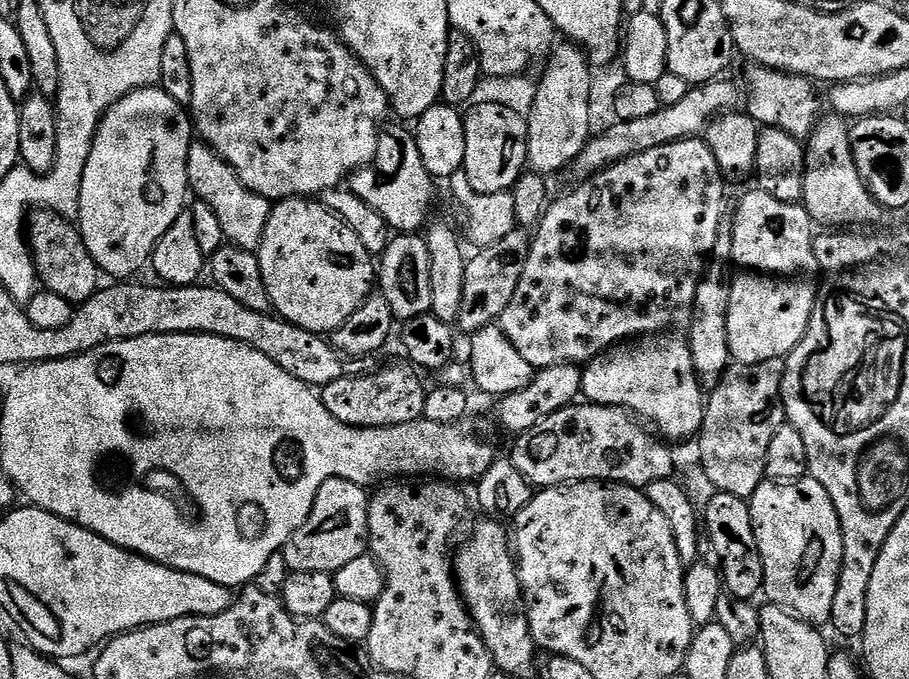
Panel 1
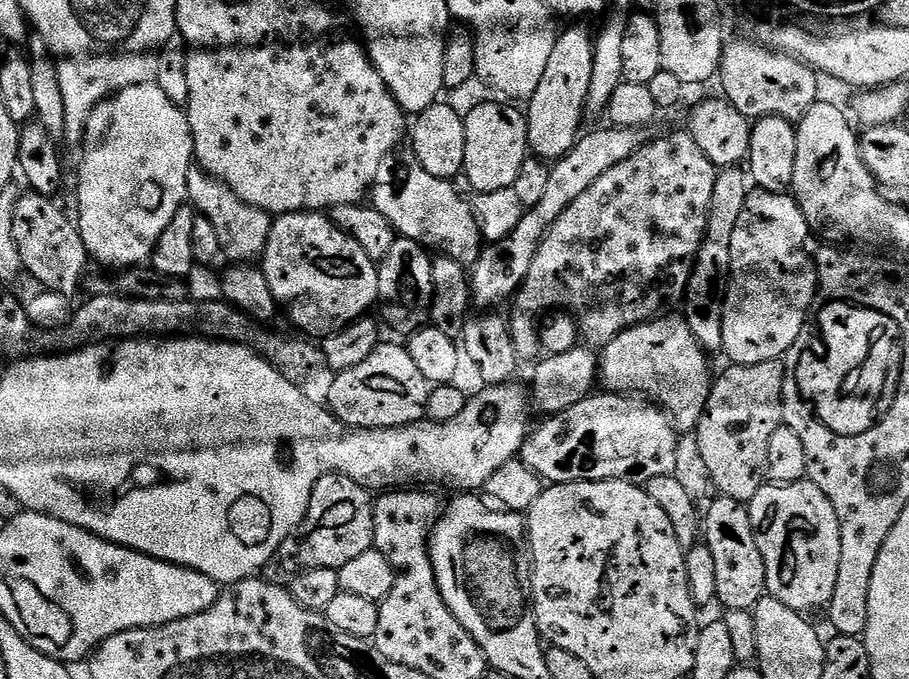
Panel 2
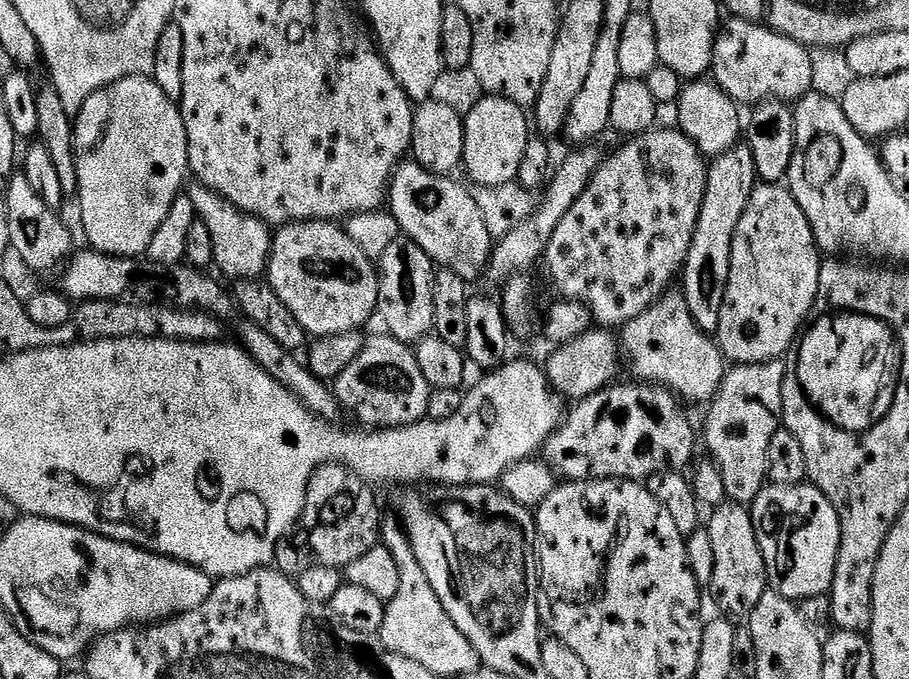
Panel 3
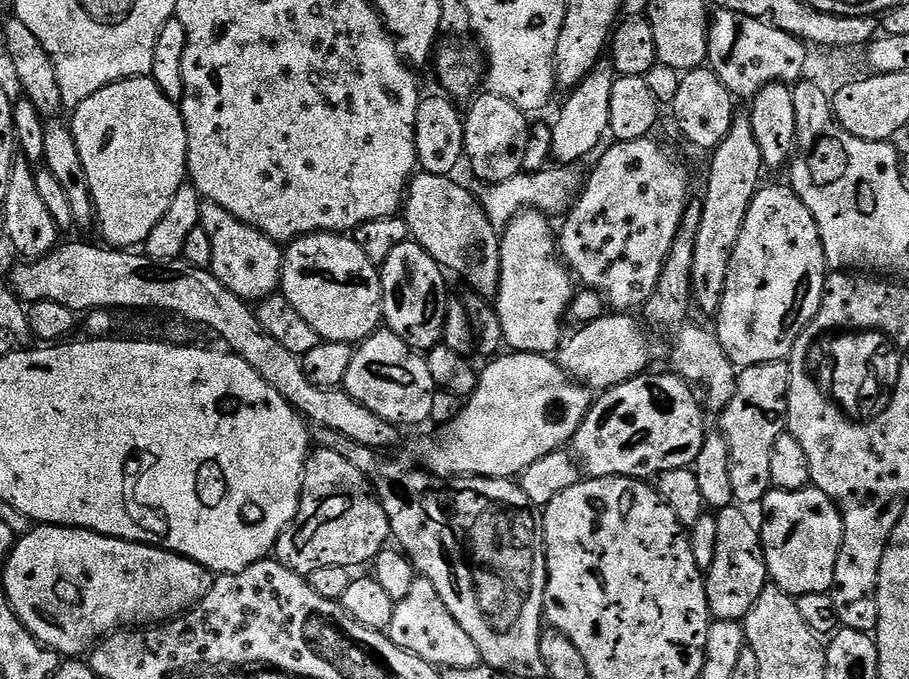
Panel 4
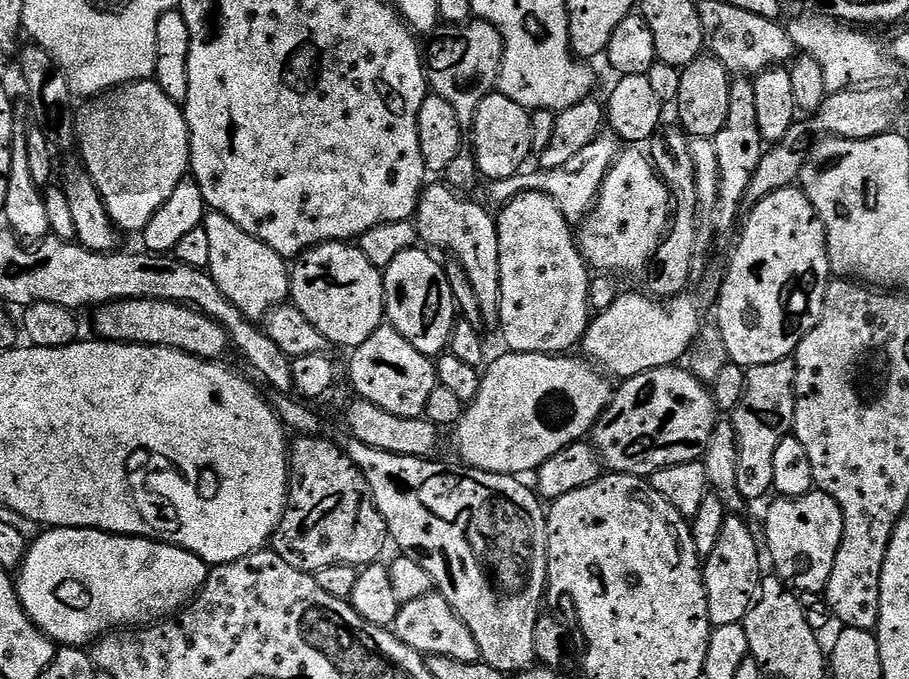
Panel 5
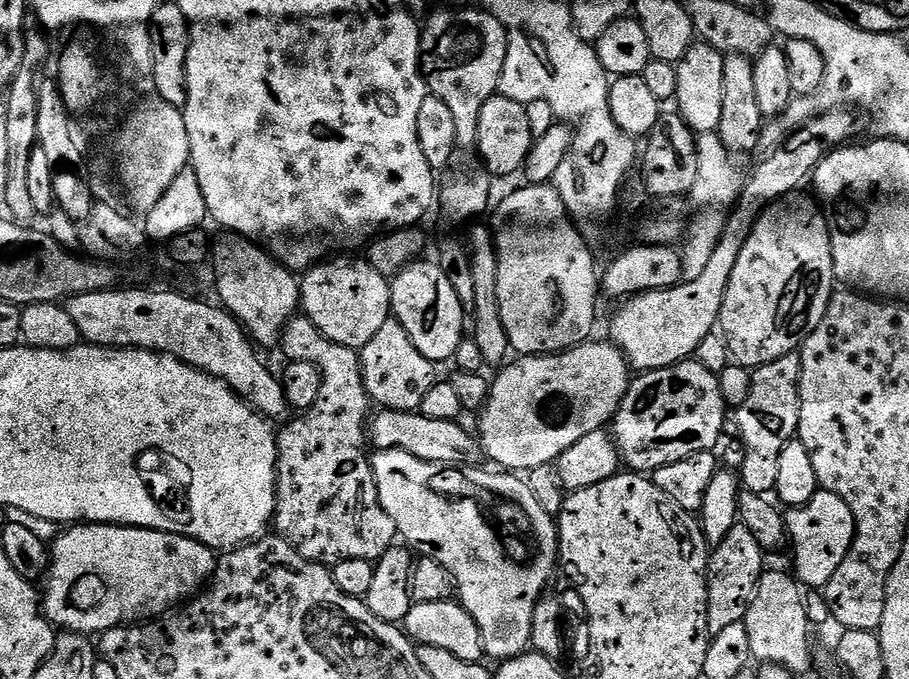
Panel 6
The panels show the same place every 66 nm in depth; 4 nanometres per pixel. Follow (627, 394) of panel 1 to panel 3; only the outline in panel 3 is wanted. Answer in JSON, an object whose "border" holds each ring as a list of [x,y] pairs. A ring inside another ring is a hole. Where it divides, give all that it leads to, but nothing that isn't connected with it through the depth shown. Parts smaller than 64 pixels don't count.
{"border":[[[669,290],[656,303],[651,304],[638,318],[624,325],[618,336],[626,368],[633,372],[637,381],[654,384],[658,388],[667,388],[673,396],[681,401],[689,400],[692,404],[707,405],[720,390],[724,381],[726,361],[720,345],[709,333],[702,331],[690,314],[690,306],[686,306],[683,291]]]}

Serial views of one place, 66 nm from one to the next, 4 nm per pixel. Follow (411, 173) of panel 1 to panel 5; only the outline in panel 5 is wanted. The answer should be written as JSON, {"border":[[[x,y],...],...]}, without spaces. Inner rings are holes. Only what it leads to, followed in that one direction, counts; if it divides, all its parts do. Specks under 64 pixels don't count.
{"border":[[[429,183],[420,193],[420,205],[416,207],[414,223],[419,239],[425,245],[433,244],[428,246],[449,252],[452,255],[449,257],[466,270],[474,286],[474,294],[478,294],[478,302],[484,315],[484,328],[496,330],[500,326],[500,303],[502,302],[497,217],[493,213],[491,216],[482,205],[468,199],[472,198],[461,194],[457,189],[448,187],[447,183]]]}

